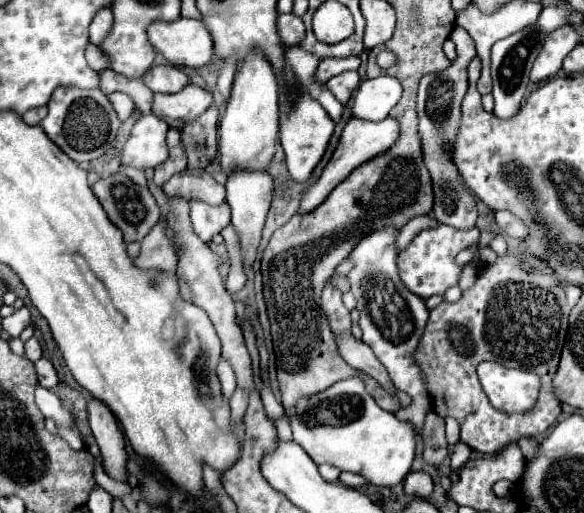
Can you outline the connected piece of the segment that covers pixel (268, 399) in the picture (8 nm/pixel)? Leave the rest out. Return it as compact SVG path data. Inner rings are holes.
M267 380L263 382L263 388L261 388L261 400L263 400L263 406L265 406L265 414L267 414L267 418L271 422L275 422L277 418L281 418L285 414L285 408L281 406L281 402L275 400L275 396L273 396L271 386L269 386Z

